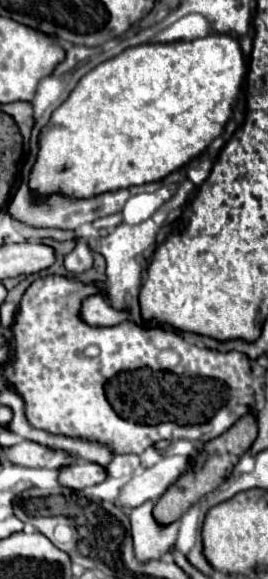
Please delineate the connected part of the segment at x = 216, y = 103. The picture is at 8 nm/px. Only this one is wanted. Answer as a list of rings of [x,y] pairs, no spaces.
[[[212,33],[212,35],[200,37],[200,39],[192,39],[192,41],[172,41],[172,43],[154,43],[154,45],[144,43],[144,45],[136,45],[136,47],[122,51],[120,55],[100,63],[96,69],[92,69],[88,75],[84,75],[78,81],[76,89],[70,93],[70,97],[54,111],[50,125],[46,125],[40,133],[40,151],[38,151],[36,163],[30,171],[30,189],[34,189],[38,195],[62,193],[66,197],[94,197],[94,195],[100,195],[106,191],[126,189],[132,185],[144,185],[144,183],[152,183],[152,181],[160,181],[160,179],[168,177],[170,173],[174,173],[176,169],[186,165],[190,159],[204,153],[206,147],[224,133],[228,121],[232,119],[234,107],[238,105],[238,95],[242,91],[246,73],[248,73],[246,57],[242,53],[240,39],[234,35],[226,35],[226,33]]]

